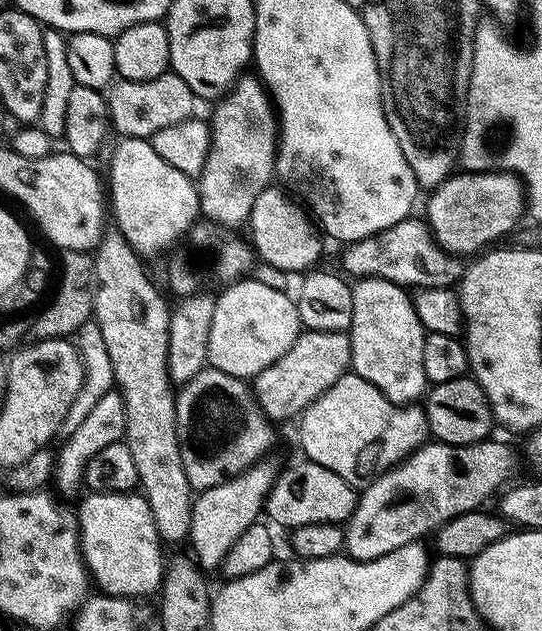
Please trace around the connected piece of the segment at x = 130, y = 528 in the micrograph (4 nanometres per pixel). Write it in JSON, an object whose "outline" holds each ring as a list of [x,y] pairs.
{"outline":[[[135,490],[130,491],[92,491],[78,506],[80,520],[80,552],[84,555],[84,565],[88,569],[91,582],[96,583],[101,592],[106,595],[126,595],[141,597],[140,595],[155,596],[159,592],[160,584],[164,581],[166,566],[165,548],[155,527],[154,517],[151,515],[150,505],[143,494]]]}

